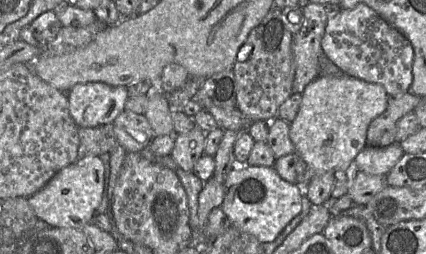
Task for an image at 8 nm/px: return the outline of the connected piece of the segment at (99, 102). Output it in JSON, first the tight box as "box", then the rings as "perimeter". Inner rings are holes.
{"box":[66,82,129,128],"perimeter":[[[104,82],[78,83],[66,95],[70,115],[77,126],[90,128],[112,124],[125,110],[129,98],[127,87]]]}

